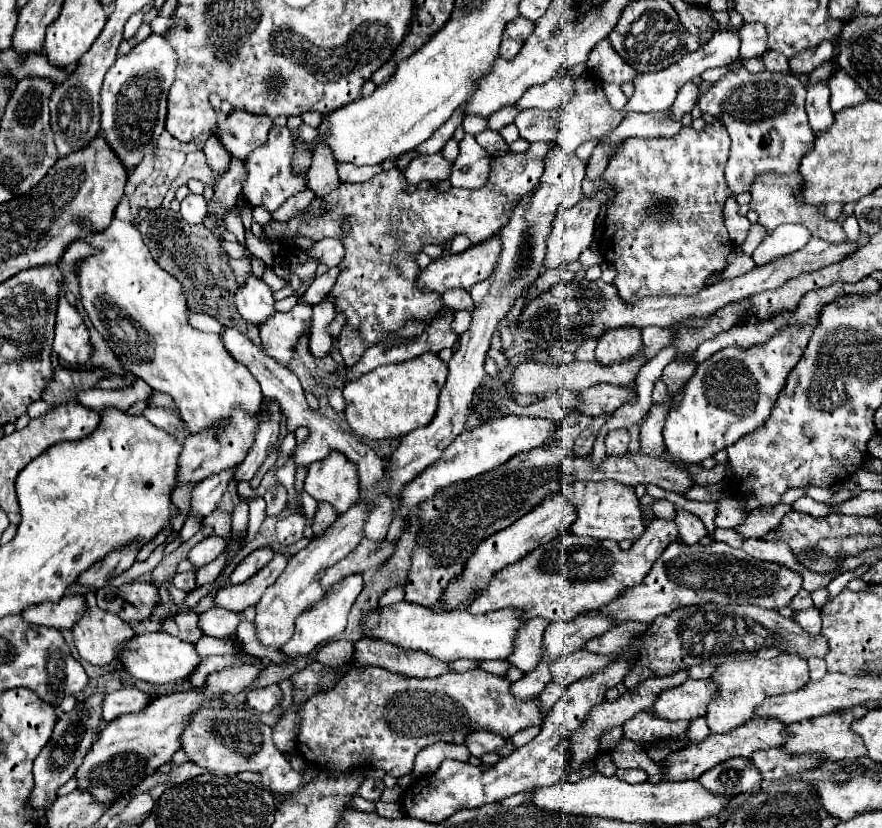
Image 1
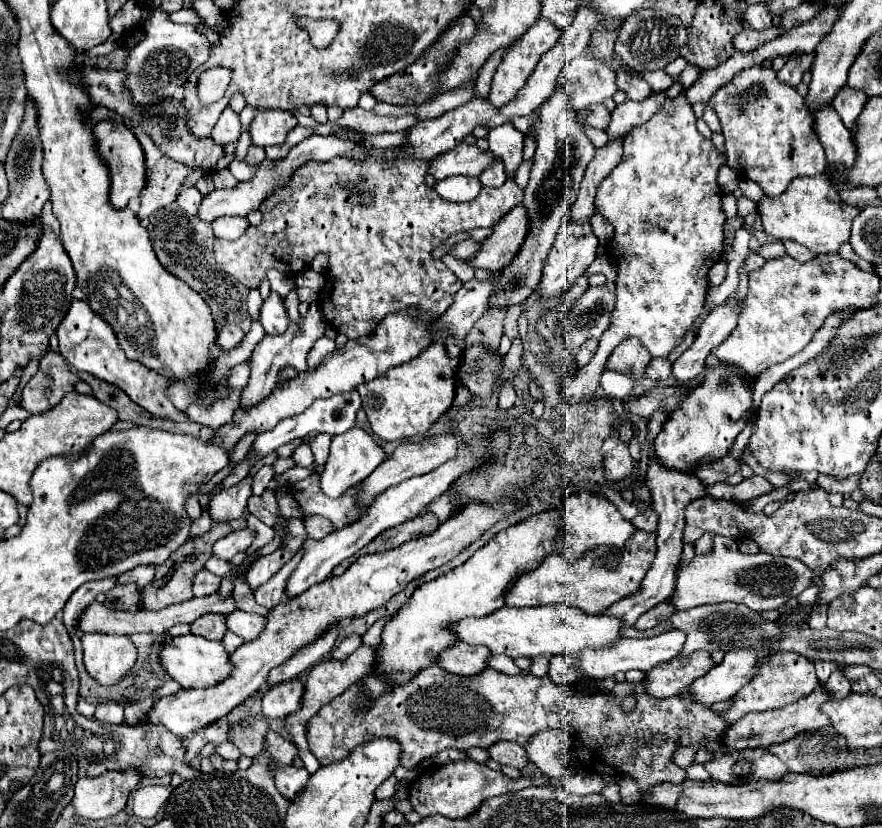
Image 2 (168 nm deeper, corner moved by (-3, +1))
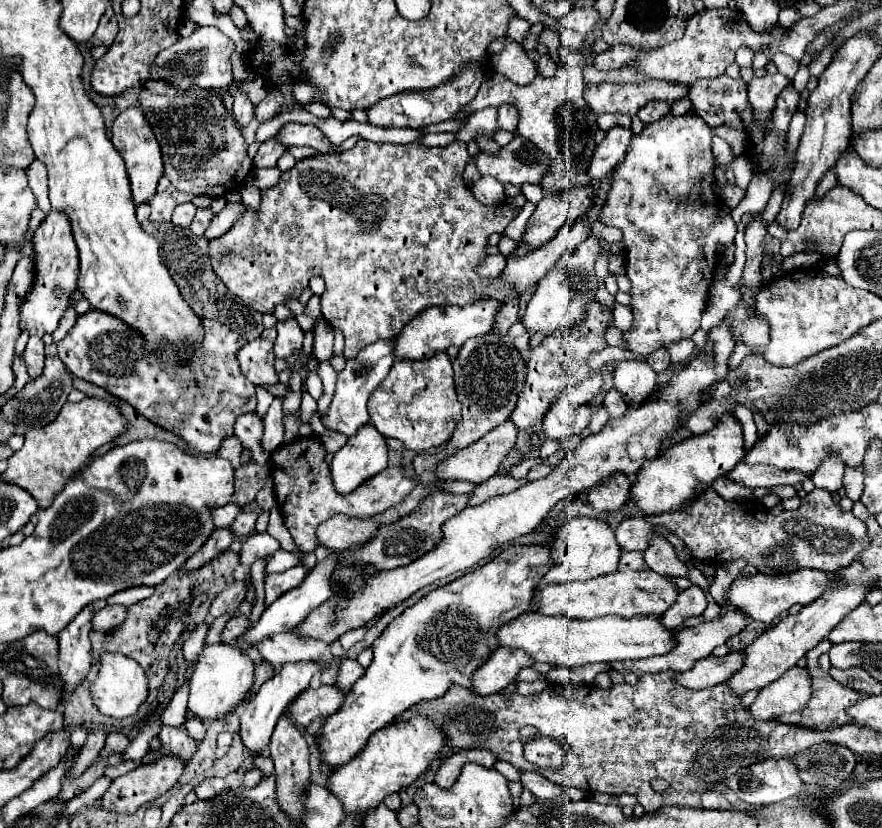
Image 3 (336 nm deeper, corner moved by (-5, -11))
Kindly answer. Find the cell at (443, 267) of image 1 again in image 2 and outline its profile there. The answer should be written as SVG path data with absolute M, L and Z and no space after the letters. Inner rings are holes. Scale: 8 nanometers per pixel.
M519 204L493 226L491 236L481 242L481 250L467 260L469 266L497 274L521 248L521 242L525 240L525 226L525 208Z

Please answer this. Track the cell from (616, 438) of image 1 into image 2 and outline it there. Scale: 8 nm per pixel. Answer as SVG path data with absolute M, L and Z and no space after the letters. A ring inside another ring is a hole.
M623 440L617 442L617 446L605 456L605 478L611 482L619 482L625 476L631 474L635 462L629 454L629 448Z

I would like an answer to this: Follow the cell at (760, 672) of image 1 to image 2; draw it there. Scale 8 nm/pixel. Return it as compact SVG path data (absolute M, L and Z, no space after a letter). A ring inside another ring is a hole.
M779 652L779 654L765 658L761 662L761 666L757 666L757 674L751 678L751 682L743 690L739 690L733 696L733 704L719 714L725 720L725 724L735 724L749 712L763 712L769 708L781 708L789 702L795 702L795 700L811 694L817 684L819 684L819 680L815 676L815 668L807 658L803 658L795 652Z

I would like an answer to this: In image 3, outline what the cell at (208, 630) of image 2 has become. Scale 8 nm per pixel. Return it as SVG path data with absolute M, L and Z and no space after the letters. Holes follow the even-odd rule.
M243 614L233 616L233 618L227 622L225 630L223 630L223 642L225 642L225 644L235 642L235 638L239 638L239 634L243 634L249 626L251 626L249 616L243 616Z

